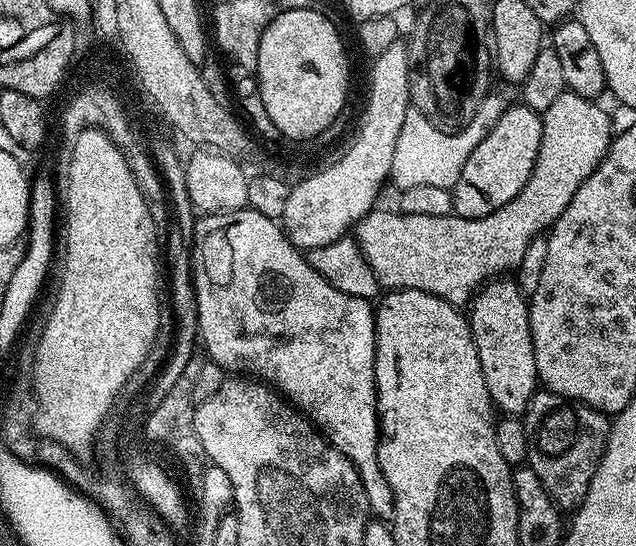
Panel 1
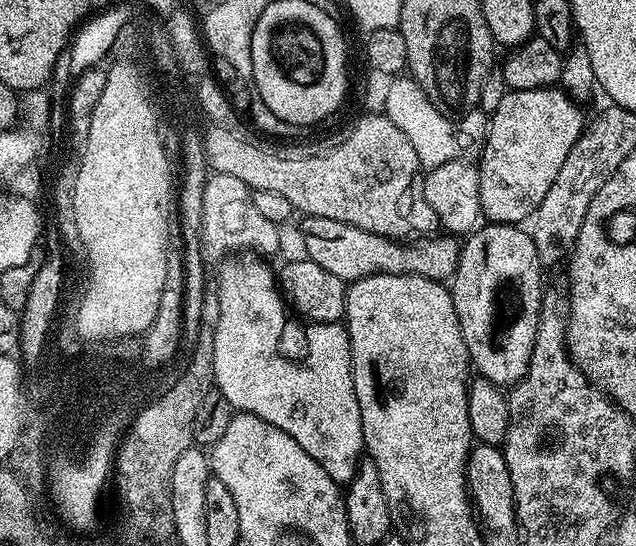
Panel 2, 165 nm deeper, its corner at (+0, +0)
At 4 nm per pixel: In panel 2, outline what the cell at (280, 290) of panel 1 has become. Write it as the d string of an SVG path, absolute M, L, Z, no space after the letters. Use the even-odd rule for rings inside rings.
M252 254L237 255L235 258L227 259L224 262L226 264L216 276L216 329L211 329L210 332L214 338L212 357L214 358L214 378L216 379L215 391L224 395L225 402L232 407L232 410L254 414L258 418L270 422L270 426L278 426L278 430L290 434L290 438L294 438L294 442L298 442L298 446L302 446L302 450L306 450L306 454L310 454L310 458L314 458L314 462L318 462L318 466L322 466L322 470L326 470L326 474L330 474L330 478L334 478L336 484L346 486L354 478L357 468L360 467L361 457L365 455L362 414L358 410L358 398L354 394L348 329L340 322L317 324L301 322L299 319L296 319L297 321L288 320L289 309L286 307L285 297L278 287L277 277L274 275L273 269L271 272L260 260L263 259Z

